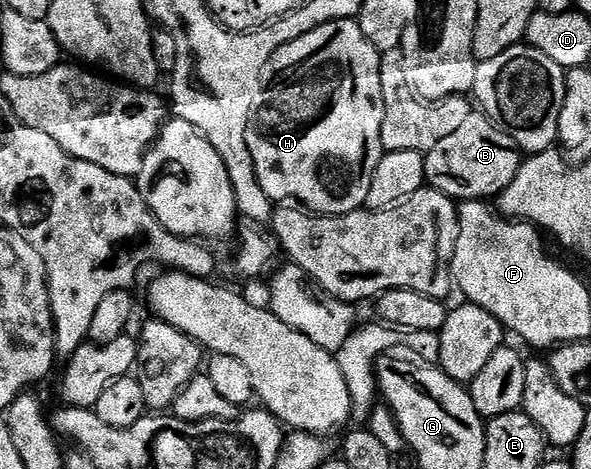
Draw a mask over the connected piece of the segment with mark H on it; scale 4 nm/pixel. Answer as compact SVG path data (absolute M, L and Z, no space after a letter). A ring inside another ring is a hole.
M340 19L324 23L300 35L300 39L292 39L292 43L277 49L270 57L268 69L271 74L278 73L278 82L271 89L270 86L263 88L254 100L254 110L250 113L246 132L248 151L252 155L256 179L260 187L264 187L264 195L268 195L268 199L275 203L297 203L318 215L341 215L363 208L368 199L368 187L372 187L372 175L384 152L380 139L380 131L386 114L386 100L382 94L382 54L376 47L372 47L372 43L368 43L368 39L364 39L364 31L360 31L357 20Z

